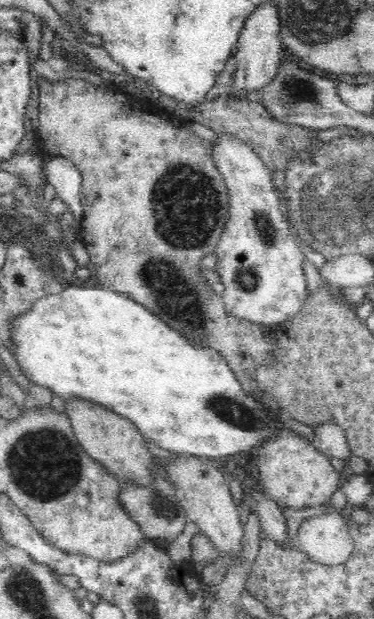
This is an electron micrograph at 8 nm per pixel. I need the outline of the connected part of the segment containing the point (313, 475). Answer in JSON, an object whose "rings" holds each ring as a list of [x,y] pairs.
{"rings":[[[291,430],[283,431],[257,451],[255,473],[258,487],[281,509],[307,509],[328,505],[339,488],[340,474],[311,441]]]}

